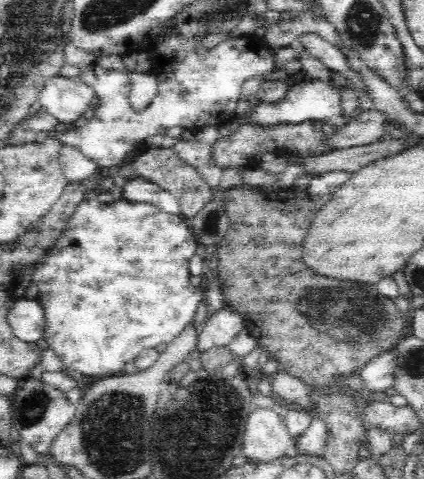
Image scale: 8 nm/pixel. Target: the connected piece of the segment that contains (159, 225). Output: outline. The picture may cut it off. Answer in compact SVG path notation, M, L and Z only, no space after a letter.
M90 195L81 204L78 204L74 215L70 218L66 229L57 239L57 242L33 266L35 269L32 278L38 287L36 300L42 305L44 317L46 317L46 331L43 338L47 341L49 349L62 361L65 371L74 375L86 374L86 376L98 376L98 378L113 377L123 374L124 366L128 362L134 362L140 352L146 349L162 349L170 345L192 322L198 304L205 298L204 287L192 286L190 282L189 263L192 256L195 256L194 254L199 251L201 251L200 245L189 231L188 221L180 214L167 214L159 210L154 204L128 202L124 198L114 201L112 204L103 204L95 195Z

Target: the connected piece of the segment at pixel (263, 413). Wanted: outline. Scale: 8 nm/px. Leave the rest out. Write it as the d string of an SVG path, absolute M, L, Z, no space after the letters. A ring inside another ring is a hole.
M271 408L250 412L243 436L244 456L256 463L271 463L291 454L292 439L285 421Z

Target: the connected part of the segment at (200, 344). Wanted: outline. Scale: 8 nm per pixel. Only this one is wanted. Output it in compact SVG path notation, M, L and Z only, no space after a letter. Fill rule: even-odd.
M225 306L210 318L205 319L199 327L196 354L204 354L212 348L229 347L232 340L245 328L245 320L241 314L234 311L230 306Z

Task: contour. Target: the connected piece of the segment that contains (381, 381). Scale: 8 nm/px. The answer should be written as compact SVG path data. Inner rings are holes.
M392 350L383 353L358 372L360 378L364 380L364 393L382 392L386 388L392 387L398 355L397 352L392 352Z

